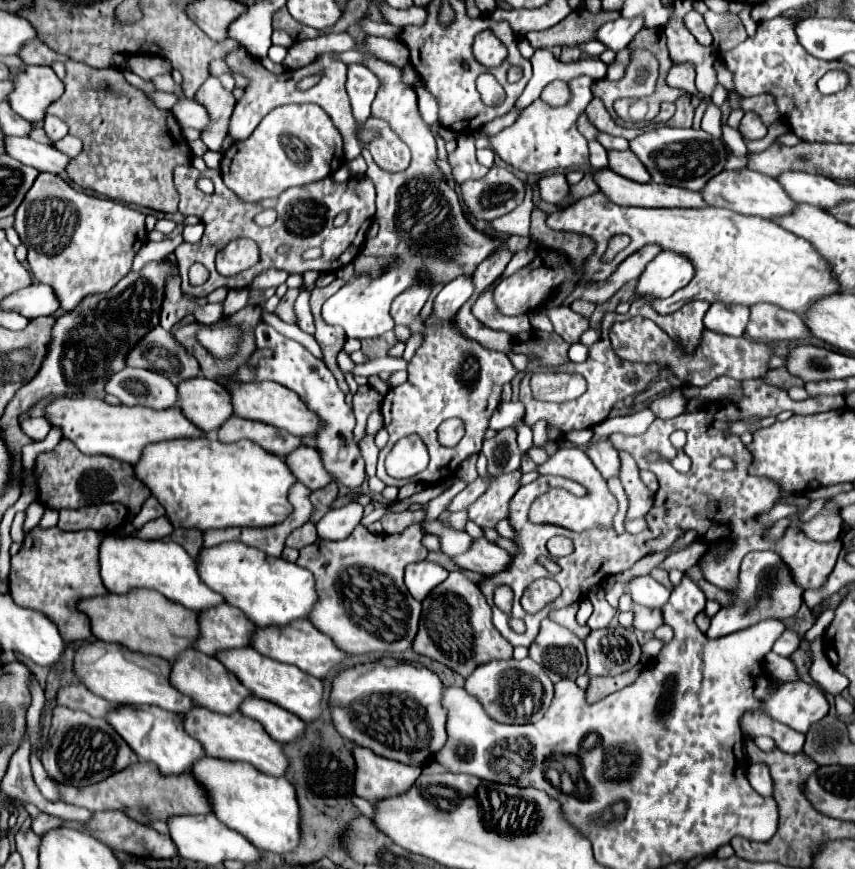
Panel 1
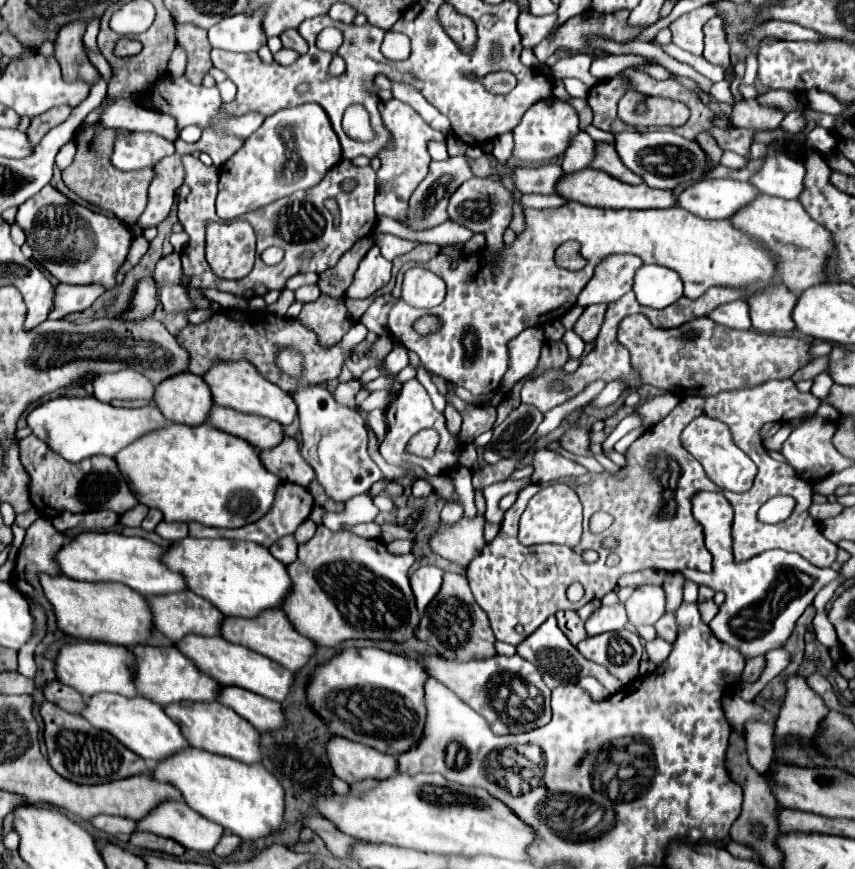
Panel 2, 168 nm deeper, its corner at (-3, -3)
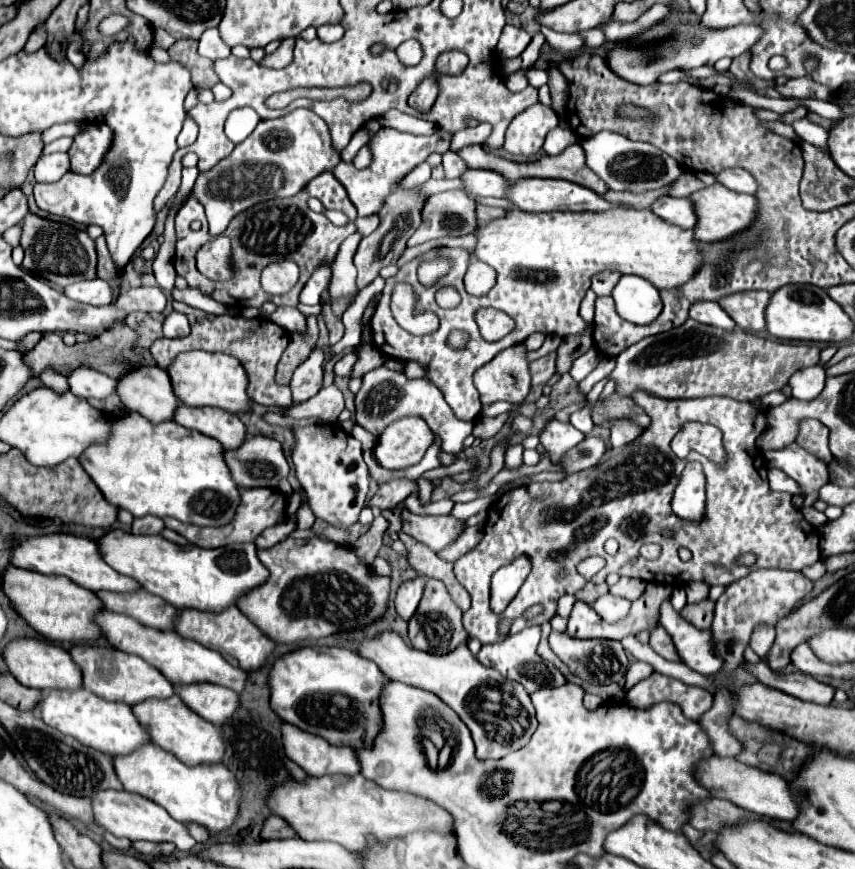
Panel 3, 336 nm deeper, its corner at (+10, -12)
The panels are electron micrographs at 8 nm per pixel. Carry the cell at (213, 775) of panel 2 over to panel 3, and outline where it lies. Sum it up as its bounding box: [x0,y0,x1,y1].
[113,744,243,834]

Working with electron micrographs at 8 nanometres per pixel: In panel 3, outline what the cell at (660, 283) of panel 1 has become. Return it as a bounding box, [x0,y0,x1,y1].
[613,276,661,324]

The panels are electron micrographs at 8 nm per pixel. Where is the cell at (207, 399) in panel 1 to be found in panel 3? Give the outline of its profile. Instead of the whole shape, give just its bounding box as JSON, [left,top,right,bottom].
[117,366,179,424]

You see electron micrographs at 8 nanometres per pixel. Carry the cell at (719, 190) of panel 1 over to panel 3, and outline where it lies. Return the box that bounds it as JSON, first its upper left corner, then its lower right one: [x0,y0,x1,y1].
[651,198,697,228]

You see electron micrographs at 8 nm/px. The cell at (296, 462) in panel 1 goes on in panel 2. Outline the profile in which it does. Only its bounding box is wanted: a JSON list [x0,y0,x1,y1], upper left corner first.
[258,437,316,487]

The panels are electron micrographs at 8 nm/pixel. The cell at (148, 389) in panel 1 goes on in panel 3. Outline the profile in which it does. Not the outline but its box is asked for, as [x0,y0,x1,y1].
[67,368,117,400]

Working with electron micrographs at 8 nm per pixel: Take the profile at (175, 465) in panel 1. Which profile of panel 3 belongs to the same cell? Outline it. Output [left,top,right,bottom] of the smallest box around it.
[81,412,241,528]

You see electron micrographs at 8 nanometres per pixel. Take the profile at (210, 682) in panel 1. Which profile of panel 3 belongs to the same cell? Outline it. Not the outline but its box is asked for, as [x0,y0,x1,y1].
[71,646,175,706]

